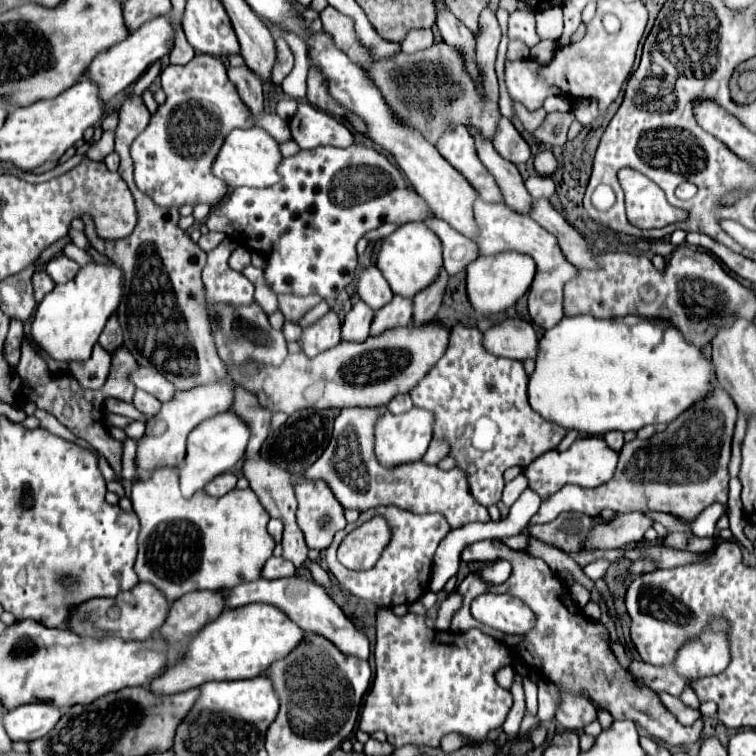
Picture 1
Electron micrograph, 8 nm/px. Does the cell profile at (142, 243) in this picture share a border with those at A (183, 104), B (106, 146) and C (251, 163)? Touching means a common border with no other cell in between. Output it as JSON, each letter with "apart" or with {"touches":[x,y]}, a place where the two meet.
{"A":{"touches":[133,170]},"B":{"touches":[113,141]},"C":"apart"}

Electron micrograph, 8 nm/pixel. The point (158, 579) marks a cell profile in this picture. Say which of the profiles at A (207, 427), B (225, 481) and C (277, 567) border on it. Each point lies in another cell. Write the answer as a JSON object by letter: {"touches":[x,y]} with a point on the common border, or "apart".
{"A":{"touches":[180,488]},"B":{"touches":[217,496]},"C":{"touches":[264,565]}}

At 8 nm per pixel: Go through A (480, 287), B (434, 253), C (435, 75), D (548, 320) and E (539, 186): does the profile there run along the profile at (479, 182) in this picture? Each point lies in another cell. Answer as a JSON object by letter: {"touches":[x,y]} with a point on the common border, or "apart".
{"A":"apart","B":"apart","C":{"touches":[453,126]},"D":{"touches":[490,202]},"E":"apart"}

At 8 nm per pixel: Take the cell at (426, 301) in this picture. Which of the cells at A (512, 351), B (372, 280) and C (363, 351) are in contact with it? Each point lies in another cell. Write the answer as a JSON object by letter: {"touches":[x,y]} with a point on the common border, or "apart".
{"A":"apart","B":"apart","C":{"touches":[423,323]}}

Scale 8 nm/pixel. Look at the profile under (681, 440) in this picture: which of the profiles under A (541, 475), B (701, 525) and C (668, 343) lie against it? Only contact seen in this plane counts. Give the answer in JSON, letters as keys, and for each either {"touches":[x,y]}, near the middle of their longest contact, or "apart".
{"A":{"touches":[584,486]},"B":{"touches":[707,507]},"C":{"touches":[691,405]}}

